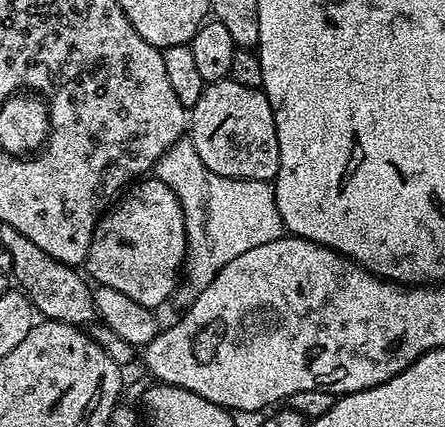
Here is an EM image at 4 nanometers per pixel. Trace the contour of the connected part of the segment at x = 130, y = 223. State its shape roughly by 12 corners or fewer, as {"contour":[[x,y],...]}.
{"contour":[[150,175],[98,218],[84,269],[154,311],[186,260],[184,215]]}

